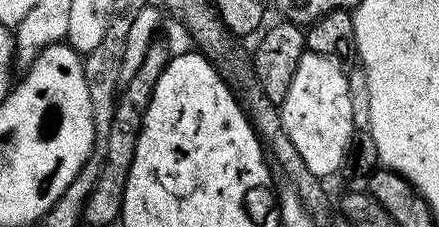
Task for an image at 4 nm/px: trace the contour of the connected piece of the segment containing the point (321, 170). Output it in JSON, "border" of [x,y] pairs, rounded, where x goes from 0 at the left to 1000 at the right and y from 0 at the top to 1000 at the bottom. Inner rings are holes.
{"border":[[[699,225],[686,269],[677,269],[677,313],[649,445],[633,458],[640,551],[667,621],[695,744],[729,780],[754,771],[772,731],[784,731],[795,683],[800,599],[809,590],[804,551],[804,445],[795,410],[793,317],[770,256]]]}

